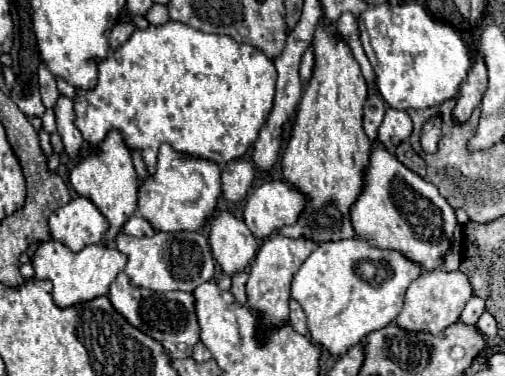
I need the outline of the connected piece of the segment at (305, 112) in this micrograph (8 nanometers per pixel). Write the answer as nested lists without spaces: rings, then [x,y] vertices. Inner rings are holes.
[[[318,26],[312,44],[316,52],[316,68],[302,92],[294,128],[282,154],[282,176],[306,196],[306,206],[298,216],[298,222],[283,226],[280,234],[320,244],[356,236],[348,212],[364,190],[364,174],[372,142],[362,130],[362,108],[368,96],[368,86],[350,46],[334,34],[332,26]]]

